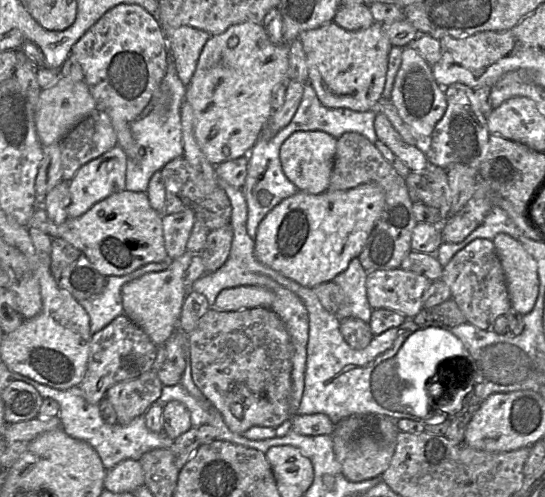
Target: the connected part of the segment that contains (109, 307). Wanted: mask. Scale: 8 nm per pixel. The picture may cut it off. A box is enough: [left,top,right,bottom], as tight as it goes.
[79,261,168,334]

